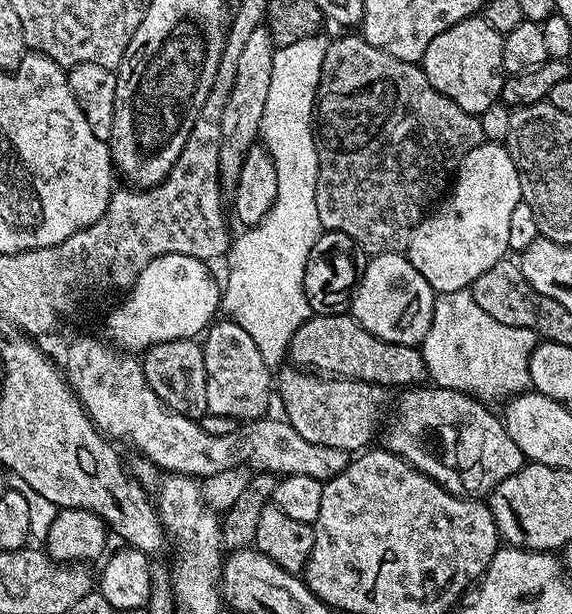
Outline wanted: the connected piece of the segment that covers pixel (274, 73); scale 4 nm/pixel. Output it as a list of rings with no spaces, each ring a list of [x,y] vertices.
[[[324,36],[303,38],[301,42],[290,42],[279,47],[274,58],[274,68],[270,72],[270,92],[266,92],[264,115],[260,121],[263,143],[268,147],[274,160],[274,172],[278,180],[276,199],[266,216],[257,226],[237,233],[226,255],[228,279],[222,282],[223,313],[238,328],[250,335],[250,340],[258,344],[262,360],[269,368],[285,361],[286,351],[292,345],[292,337],[297,328],[313,317],[312,309],[304,295],[304,273],[310,248],[320,239],[322,227],[318,216],[316,189],[318,188],[318,152],[314,133],[314,111],[316,109],[316,89],[320,83],[322,60],[326,56],[329,39]]]

